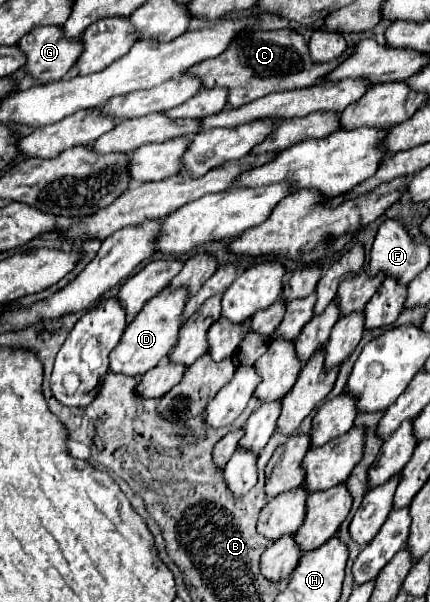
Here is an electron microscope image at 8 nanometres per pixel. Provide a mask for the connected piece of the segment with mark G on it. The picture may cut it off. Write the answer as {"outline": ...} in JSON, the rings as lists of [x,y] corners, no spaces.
{"outline":[[[59,26],[31,30],[17,44],[25,54],[25,72],[41,84],[61,80],[79,56],[79,38],[67,40]]]}

